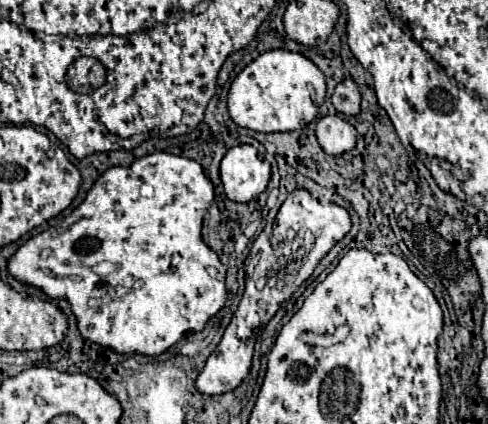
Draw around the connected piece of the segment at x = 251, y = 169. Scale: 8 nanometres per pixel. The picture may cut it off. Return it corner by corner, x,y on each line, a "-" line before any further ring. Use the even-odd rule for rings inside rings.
242,144
230,148
220,164
224,192
234,202
250,202
266,190
270,180
270,164
256,152
254,146

